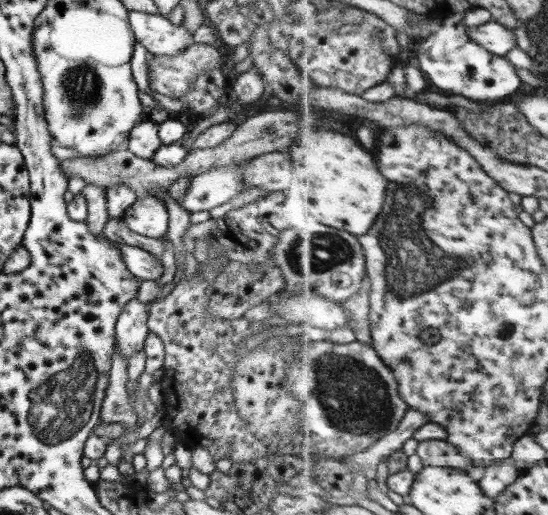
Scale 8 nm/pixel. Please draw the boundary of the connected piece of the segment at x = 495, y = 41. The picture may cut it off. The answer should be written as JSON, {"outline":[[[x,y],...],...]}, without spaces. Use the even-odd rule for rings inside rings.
{"outline":[[[490,22],[479,27],[471,27],[470,36],[479,45],[483,45],[491,53],[506,56],[511,49],[518,47],[518,34],[509,26],[502,25],[501,22]]]}

